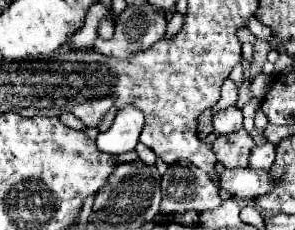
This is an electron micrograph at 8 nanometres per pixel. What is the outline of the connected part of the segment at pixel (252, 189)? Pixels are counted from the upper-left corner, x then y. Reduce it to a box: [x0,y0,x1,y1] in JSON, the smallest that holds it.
[221,167,275,199]

